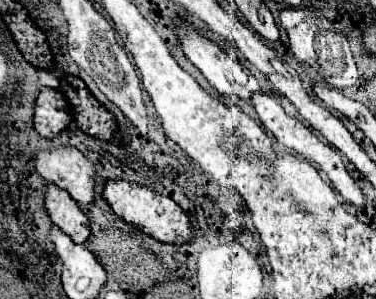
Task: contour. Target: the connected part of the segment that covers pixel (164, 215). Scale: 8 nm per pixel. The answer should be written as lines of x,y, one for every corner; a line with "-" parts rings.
107,181
103,197
107,199
107,203
113,207
113,211
125,219
129,225
133,225
135,229
151,235
153,239
161,241
161,243
173,243
173,245
185,245
191,243
195,237
193,225
189,221
189,217
185,215
185,211
169,197
155,193
147,187
135,185
135,183
127,183
127,181

